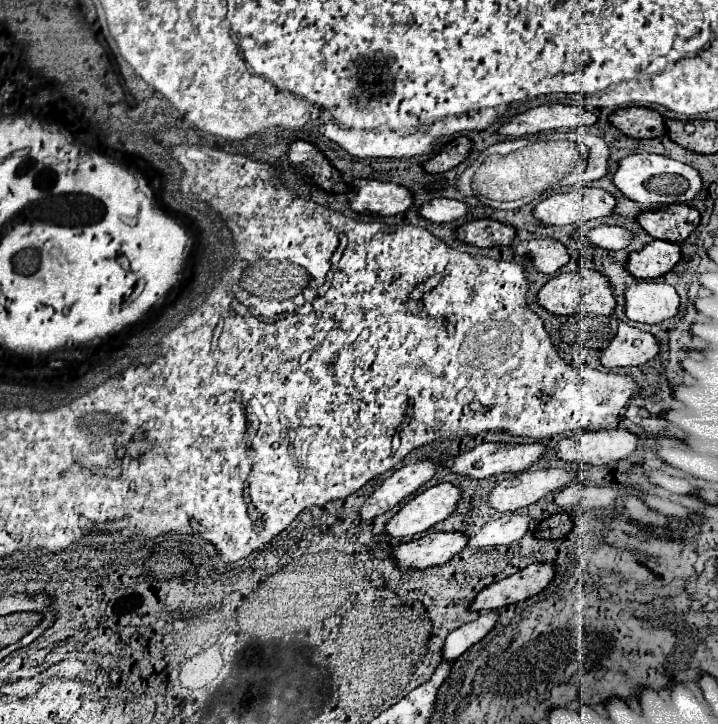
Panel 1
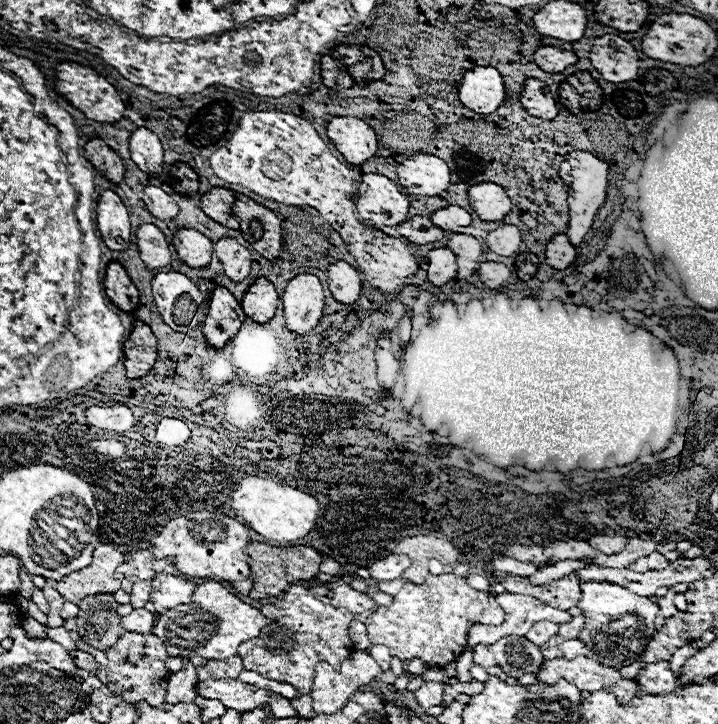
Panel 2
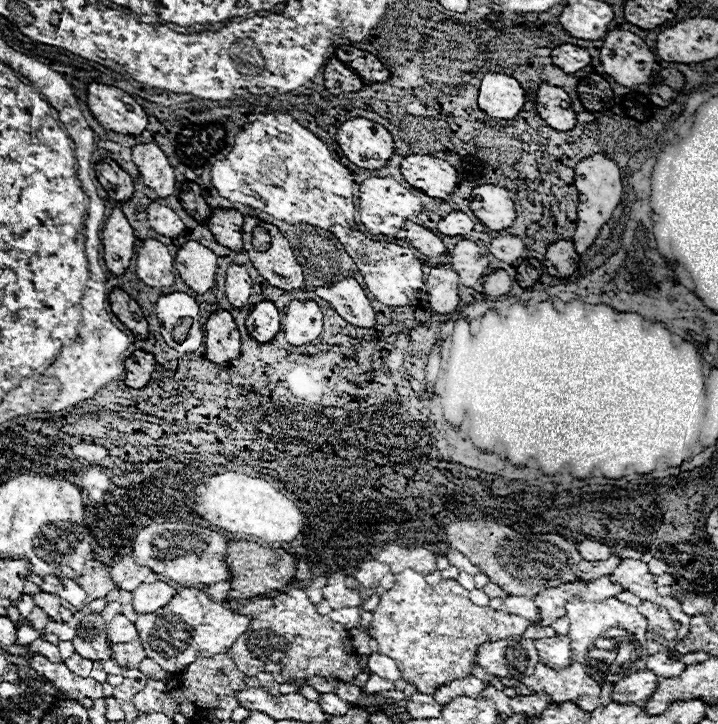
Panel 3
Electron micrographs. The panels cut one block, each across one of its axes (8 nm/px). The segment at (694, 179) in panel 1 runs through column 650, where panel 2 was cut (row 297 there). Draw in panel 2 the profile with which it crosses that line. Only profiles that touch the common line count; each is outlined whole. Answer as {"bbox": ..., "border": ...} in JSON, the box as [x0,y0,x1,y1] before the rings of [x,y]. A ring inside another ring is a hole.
{"bbox":[152,272,204,332],"border":[[[158,272],[152,278],[152,292],[154,292],[154,300],[156,300],[156,306],[158,306],[164,322],[172,330],[176,330],[176,332],[188,332],[196,324],[200,324],[198,320],[192,320],[190,324],[178,324],[178,322],[174,322],[174,302],[178,300],[178,296],[190,294],[190,298],[198,306],[204,302],[202,292],[196,288],[196,284],[186,274],[180,274],[180,272]]]}

